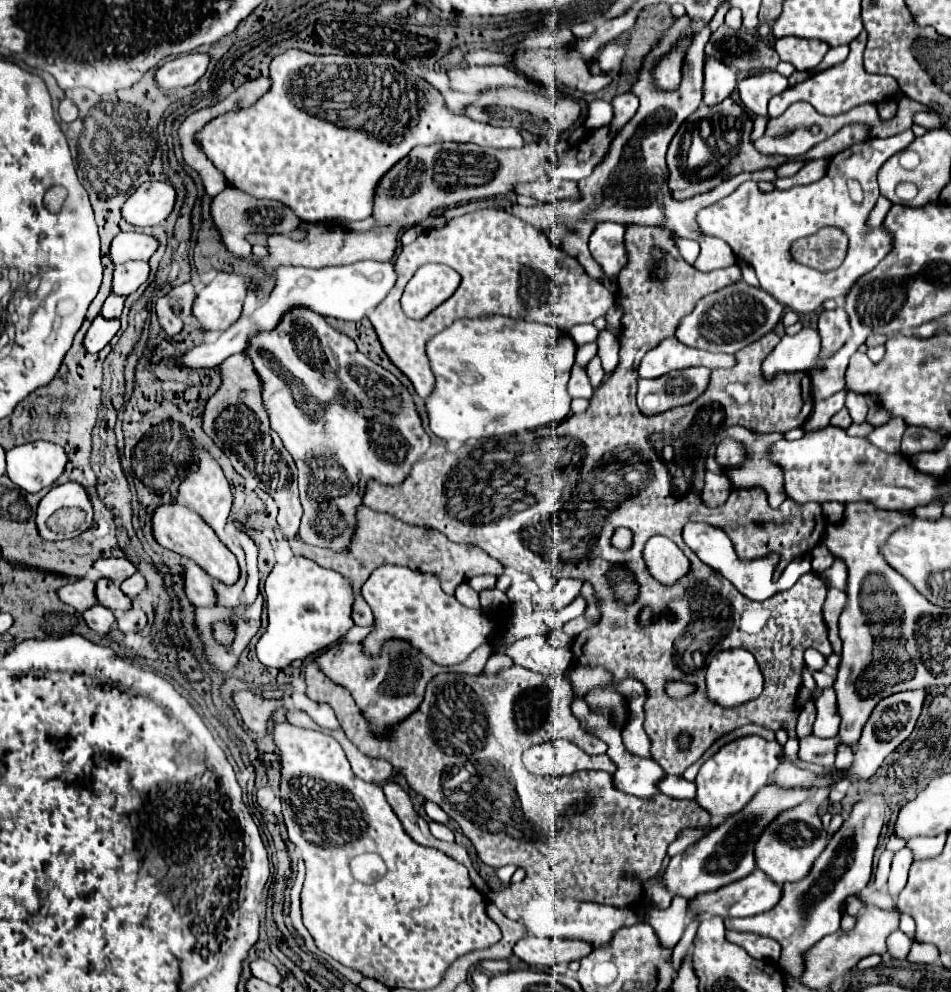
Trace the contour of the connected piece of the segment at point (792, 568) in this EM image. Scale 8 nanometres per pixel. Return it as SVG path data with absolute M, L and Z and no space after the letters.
M796 558L784 569L782 577L776 581L778 591L790 589L802 575L809 573L811 570L811 564L803 562L803 558Z

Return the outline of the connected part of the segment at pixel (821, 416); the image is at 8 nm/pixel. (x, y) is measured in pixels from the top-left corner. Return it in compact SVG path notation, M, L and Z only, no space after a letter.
M840 391L840 393L832 395L830 399L816 403L802 429L804 429L806 433L810 433L810 431L820 431L820 429L828 427L832 415L838 413L838 411L844 407L844 399L846 399L846 391Z

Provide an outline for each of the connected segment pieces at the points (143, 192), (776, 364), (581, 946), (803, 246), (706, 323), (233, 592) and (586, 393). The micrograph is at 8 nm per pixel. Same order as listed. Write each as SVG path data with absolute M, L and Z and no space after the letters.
M166 181L142 183L124 203L122 217L138 227L160 225L168 219L176 203L176 189Z
M804 327L796 335L784 335L780 343L762 363L762 377L772 381L778 373L808 371L820 353L820 335L812 327Z
M524 937L514 945L514 955L528 963L528 965L542 965L554 967L560 963L578 961L592 953L592 947L582 941L568 941L568 939L538 939L538 937Z
M826 227L806 239L798 239L798 243L792 247L792 255L798 263L804 263L812 269L832 271L842 265L846 247L846 235L834 227Z
M736 281L724 289L714 291L714 295L702 297L694 311L686 315L676 327L676 339L688 347L736 353L738 349L758 341L774 329L784 313L784 305L760 287L752 287L746 281Z
M238 549L238 551L232 551L242 567L242 579L238 579L238 583L234 587L226 587L222 583L216 583L216 591L218 591L218 599L220 599L220 605L224 607L236 607L240 605L240 595L242 595L242 589L246 585L246 563L244 563L244 551Z
M580 365L572 367L572 375L570 375L570 383L568 383L568 391L572 397L584 397L584 399L592 399L592 385L590 379L586 375L586 369L582 369Z

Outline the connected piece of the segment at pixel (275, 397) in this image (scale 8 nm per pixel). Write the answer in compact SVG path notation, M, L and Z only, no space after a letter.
M292 311L274 331L256 335L246 353L262 379L262 397L270 415L270 425L280 435L298 467L300 501L304 507L300 521L302 541L322 549L346 551L350 539L354 539L358 525L356 511L362 507L368 481L398 485L410 475L412 465L428 451L430 439L422 427L412 393L398 377L362 355L350 337L334 331L322 315L310 311Z

